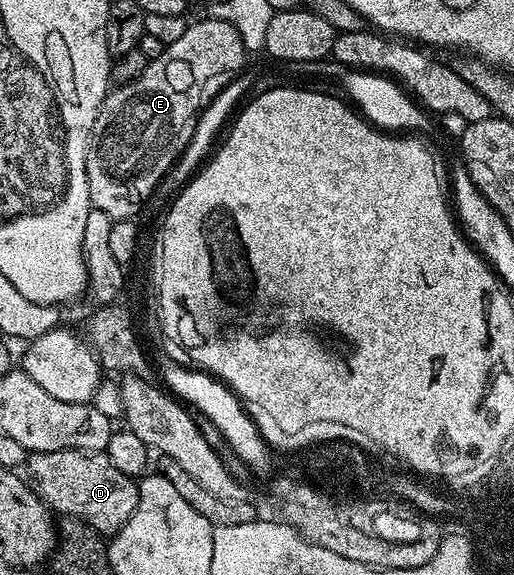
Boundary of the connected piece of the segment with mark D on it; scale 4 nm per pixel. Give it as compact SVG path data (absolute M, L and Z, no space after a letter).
M86 450L31 452L25 463L26 470L26 477L35 493L56 515L81 520L98 534L114 535L137 508L139 482L113 468L113 460L109 460L106 453Z

